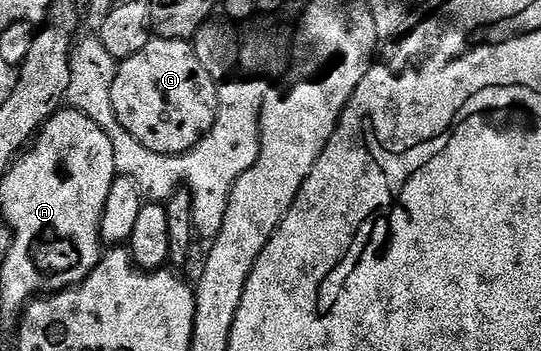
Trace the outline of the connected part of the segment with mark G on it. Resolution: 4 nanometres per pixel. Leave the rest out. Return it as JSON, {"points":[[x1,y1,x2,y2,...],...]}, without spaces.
{"points":[[151,39,137,55,118,66,112,105,116,120,137,143,159,154,182,154,191,151,213,127,218,109,217,85,197,63,190,40]]}

